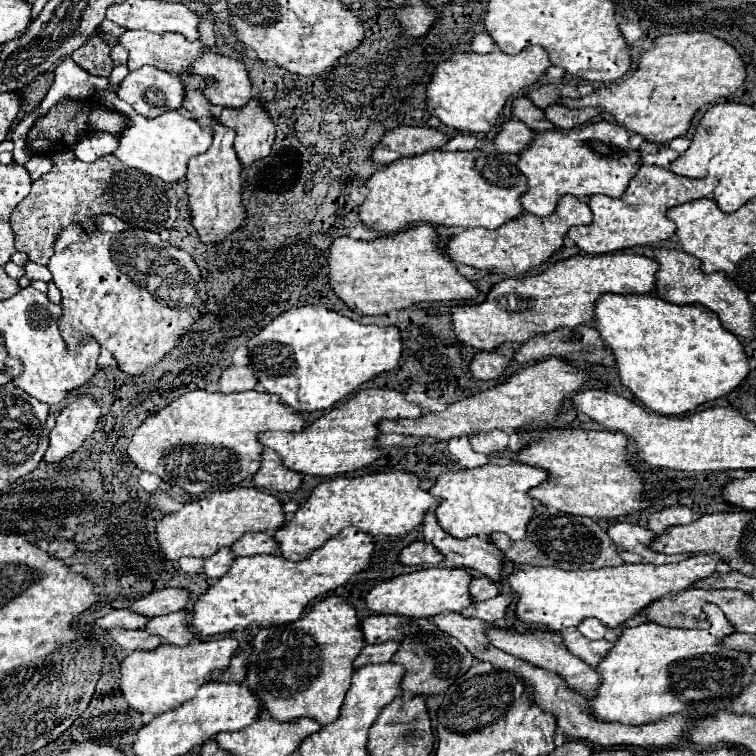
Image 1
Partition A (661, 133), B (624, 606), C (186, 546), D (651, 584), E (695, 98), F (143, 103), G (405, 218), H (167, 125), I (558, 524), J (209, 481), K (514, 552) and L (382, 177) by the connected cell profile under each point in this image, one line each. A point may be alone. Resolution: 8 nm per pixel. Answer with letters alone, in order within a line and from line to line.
A E
B D
C
F
G L
H
I K
J

